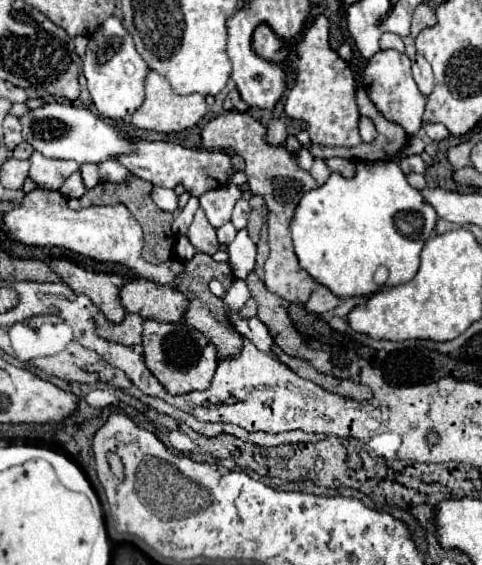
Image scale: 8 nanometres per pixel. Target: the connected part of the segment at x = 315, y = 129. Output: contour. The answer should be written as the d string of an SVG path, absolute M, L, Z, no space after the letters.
M317 16L315 24L305 30L303 38L293 46L299 52L297 80L285 100L285 114L293 120L307 122L307 132L313 144L321 148L333 146L357 146L359 136L359 110L355 102L355 80L345 60L329 48L329 22L325 16Z

